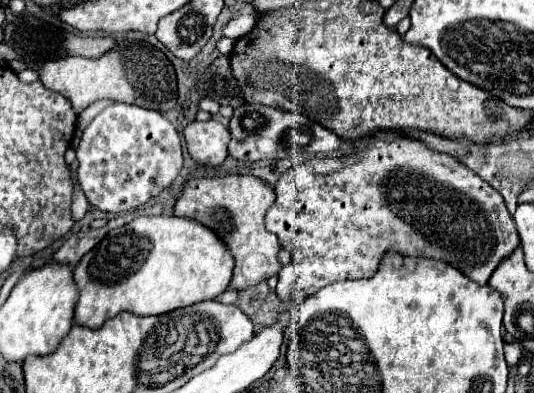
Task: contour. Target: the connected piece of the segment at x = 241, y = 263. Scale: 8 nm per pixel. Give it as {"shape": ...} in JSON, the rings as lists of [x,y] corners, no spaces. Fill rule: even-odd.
{"shape":[[[228,175],[214,179],[190,179],[184,193],[174,205],[174,215],[194,219],[220,237],[220,241],[236,259],[236,271],[230,281],[230,289],[244,291],[258,285],[260,281],[266,281],[272,275],[278,275],[282,269],[282,263],[278,261],[278,237],[274,233],[268,233],[264,227],[264,217],[272,203],[274,189],[258,177]]]}

